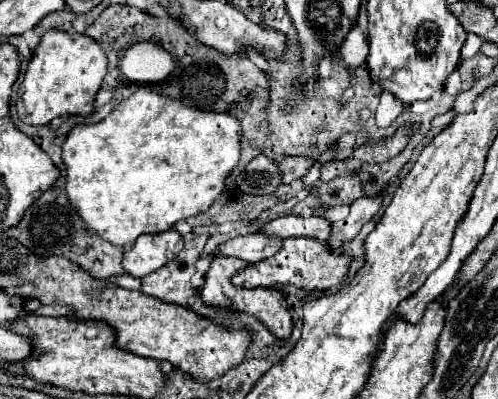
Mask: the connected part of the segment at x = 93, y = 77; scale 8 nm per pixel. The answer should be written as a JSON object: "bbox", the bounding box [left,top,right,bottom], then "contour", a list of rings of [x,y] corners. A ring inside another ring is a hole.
{"bbox":[19,30,107,126],"contour":[[[47,30],[33,52],[23,80],[19,118],[29,126],[43,126],[65,114],[93,114],[95,94],[101,88],[105,74],[107,56],[93,38],[85,34],[67,34],[65,30]]]}

